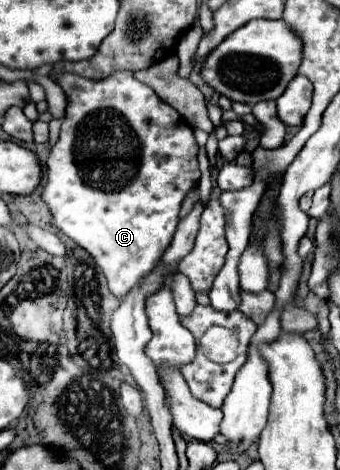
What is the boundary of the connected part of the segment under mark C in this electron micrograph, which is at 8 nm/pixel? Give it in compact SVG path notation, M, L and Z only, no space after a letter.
M116 70L114 74L110 74L102 80L88 80L88 78L64 72L64 74L56 76L56 82L62 86L64 94L68 96L68 108L66 108L66 116L62 122L60 140L50 150L50 156L46 162L46 182L42 186L42 200L48 204L48 208L54 216L56 228L60 232L64 232L68 238L72 238L80 248L84 248L94 258L94 262L100 266L100 270L110 286L110 292L118 300L122 300L134 286L138 286L138 278L142 278L142 274L146 274L146 270L150 270L150 266L154 266L154 262L158 262L158 258L162 258L162 250L166 250L166 246L170 246L170 238L174 238L182 200L186 198L190 188L194 188L200 180L198 144L196 144L194 132L186 124L186 120L170 104L162 102L150 86L138 82L130 70Z

